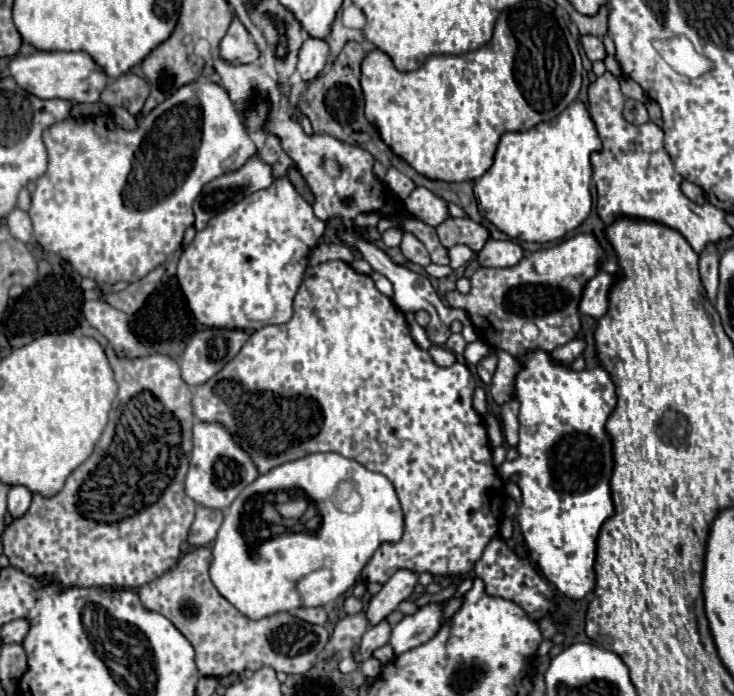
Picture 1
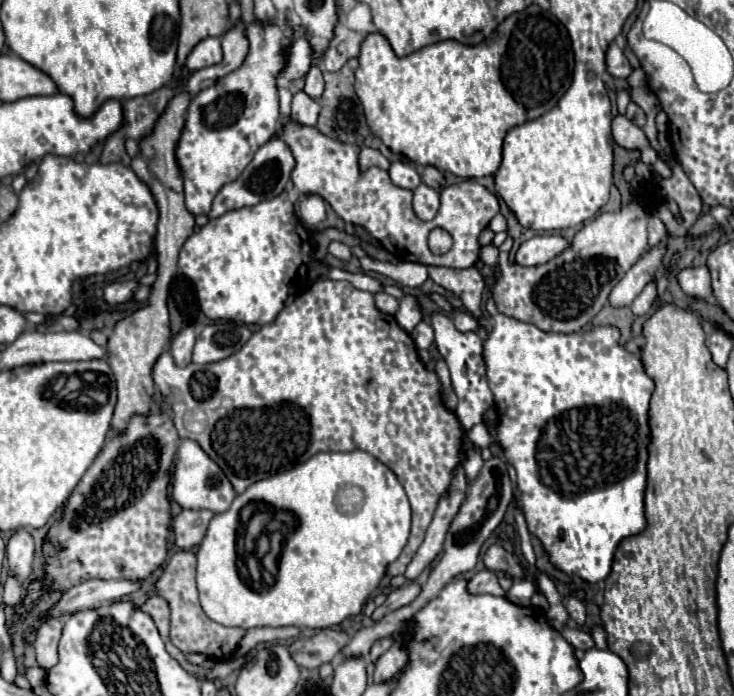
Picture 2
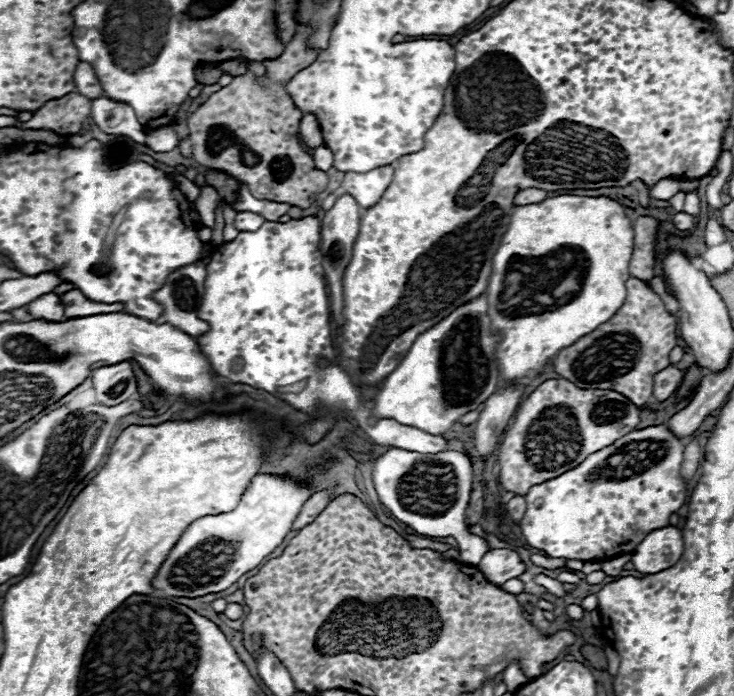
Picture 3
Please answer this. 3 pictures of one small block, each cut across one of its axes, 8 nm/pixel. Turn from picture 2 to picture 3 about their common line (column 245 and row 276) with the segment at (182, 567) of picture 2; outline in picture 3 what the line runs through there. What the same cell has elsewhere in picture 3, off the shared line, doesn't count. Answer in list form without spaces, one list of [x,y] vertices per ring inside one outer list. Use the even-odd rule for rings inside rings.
[[[630,276],[626,280],[626,302],[606,322],[600,324],[590,336],[576,340],[570,348],[558,352],[552,360],[554,372],[584,390],[614,390],[626,396],[632,404],[642,408],[654,390],[654,374],[670,366],[670,350],[676,346],[676,316],[672,316],[660,296],[652,288]]]

